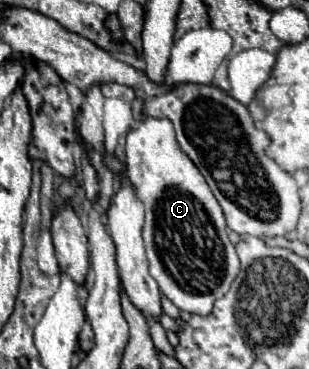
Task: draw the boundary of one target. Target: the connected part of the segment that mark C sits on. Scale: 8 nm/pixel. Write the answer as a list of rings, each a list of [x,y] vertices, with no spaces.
[[[143,118],[137,128],[129,130],[125,154],[127,176],[137,186],[137,196],[145,206],[143,242],[149,274],[179,310],[209,314],[213,302],[227,294],[241,266],[235,246],[227,238],[227,224],[217,198],[181,150],[169,118]]]

